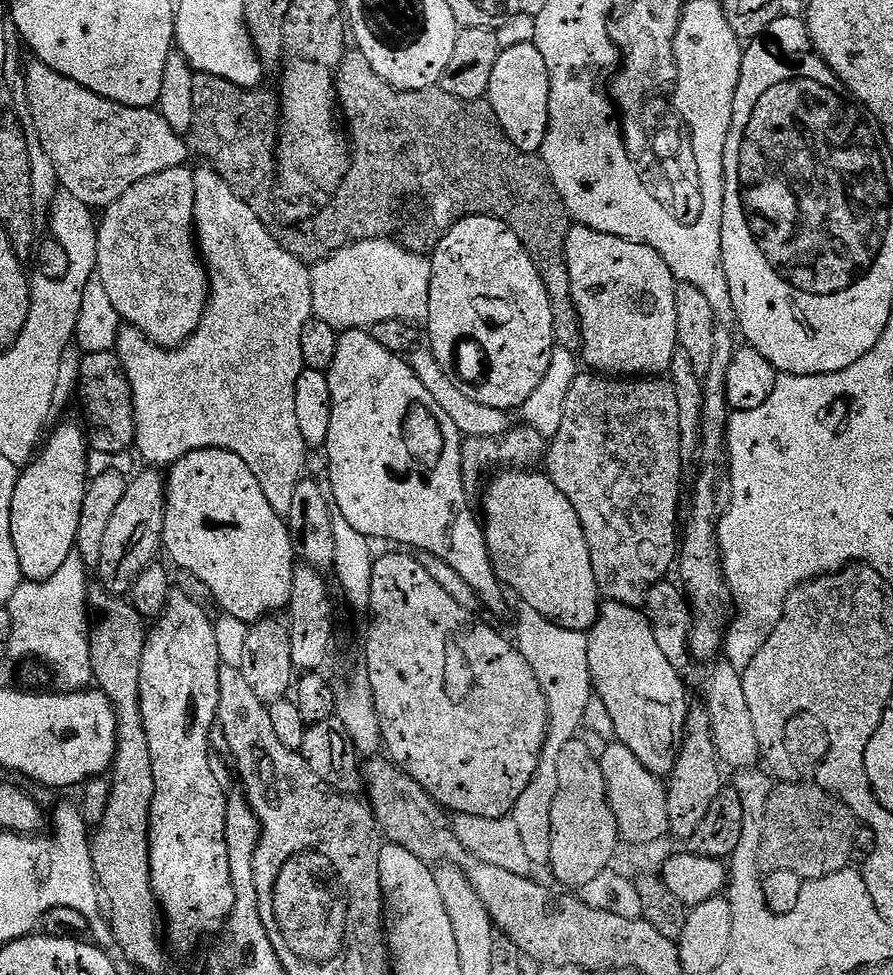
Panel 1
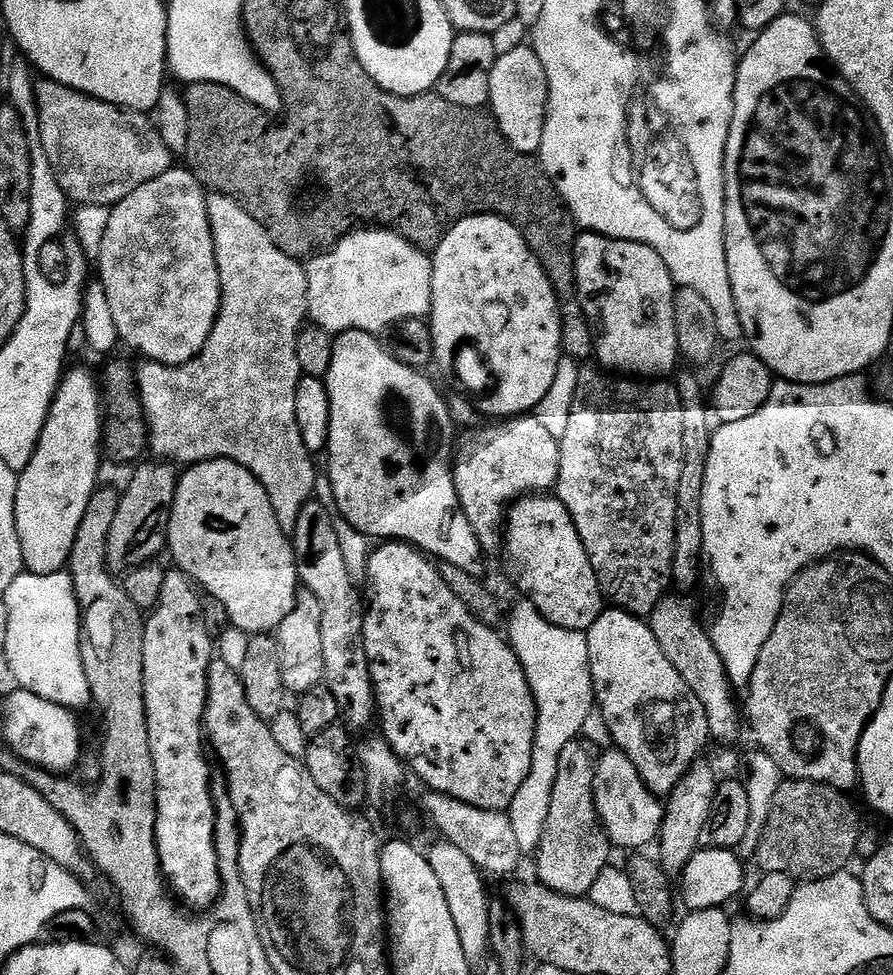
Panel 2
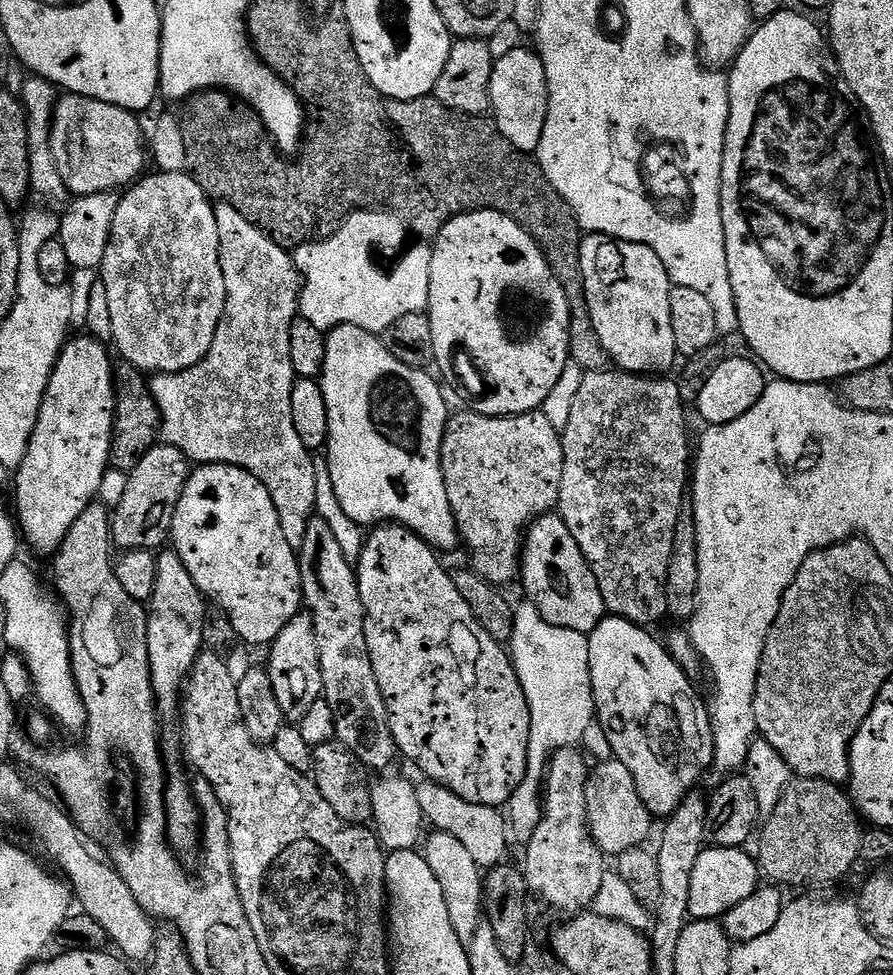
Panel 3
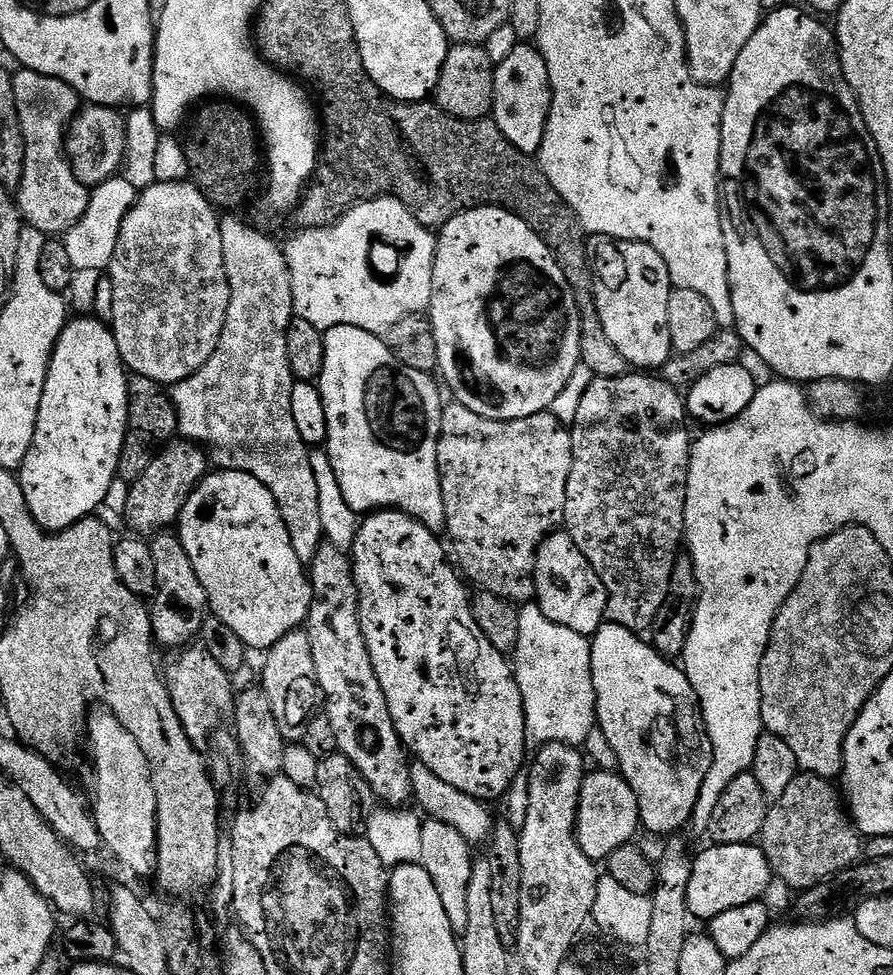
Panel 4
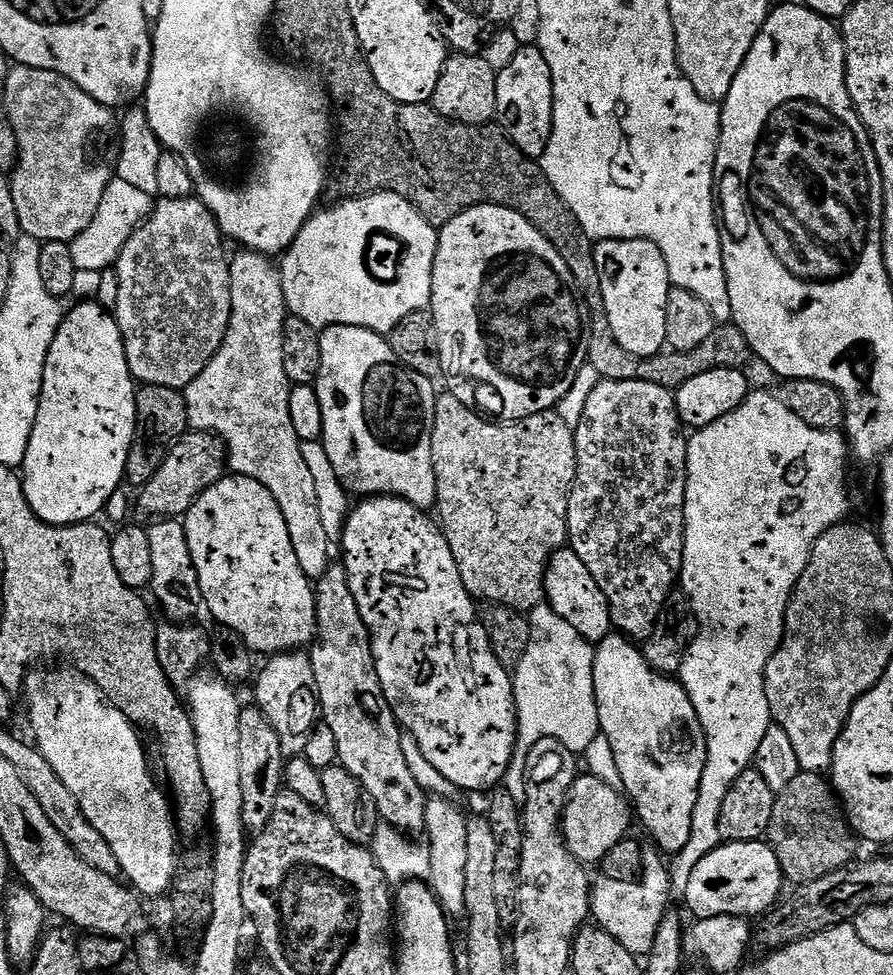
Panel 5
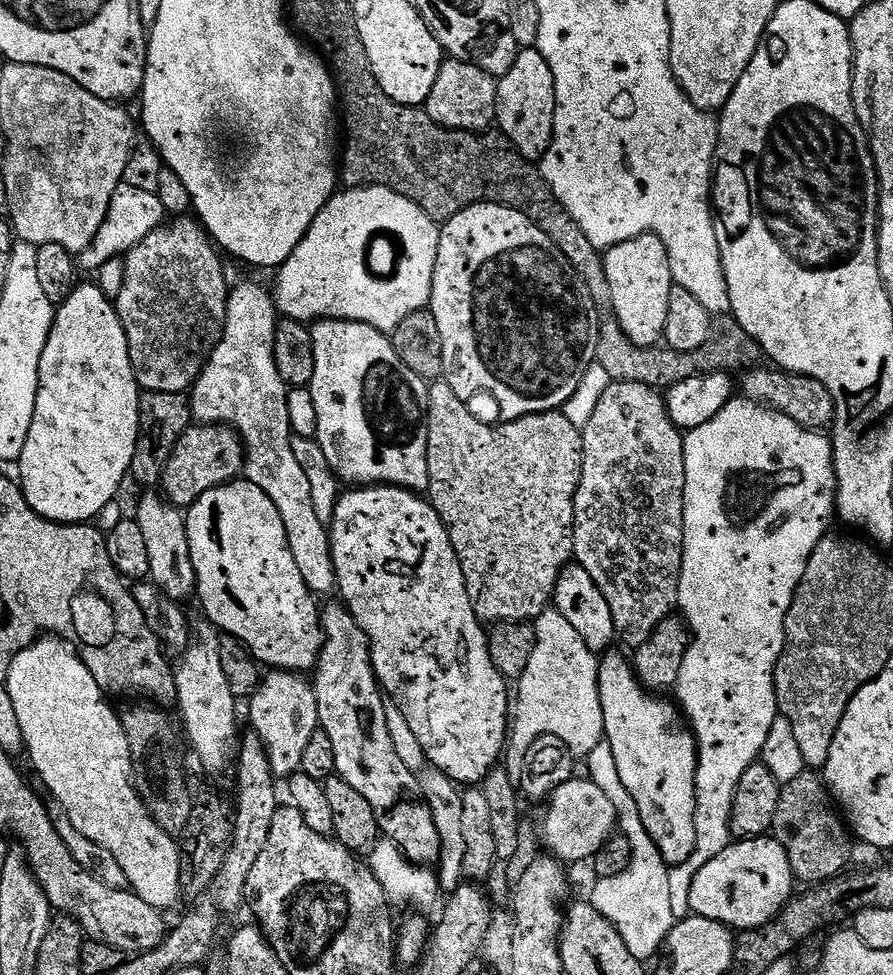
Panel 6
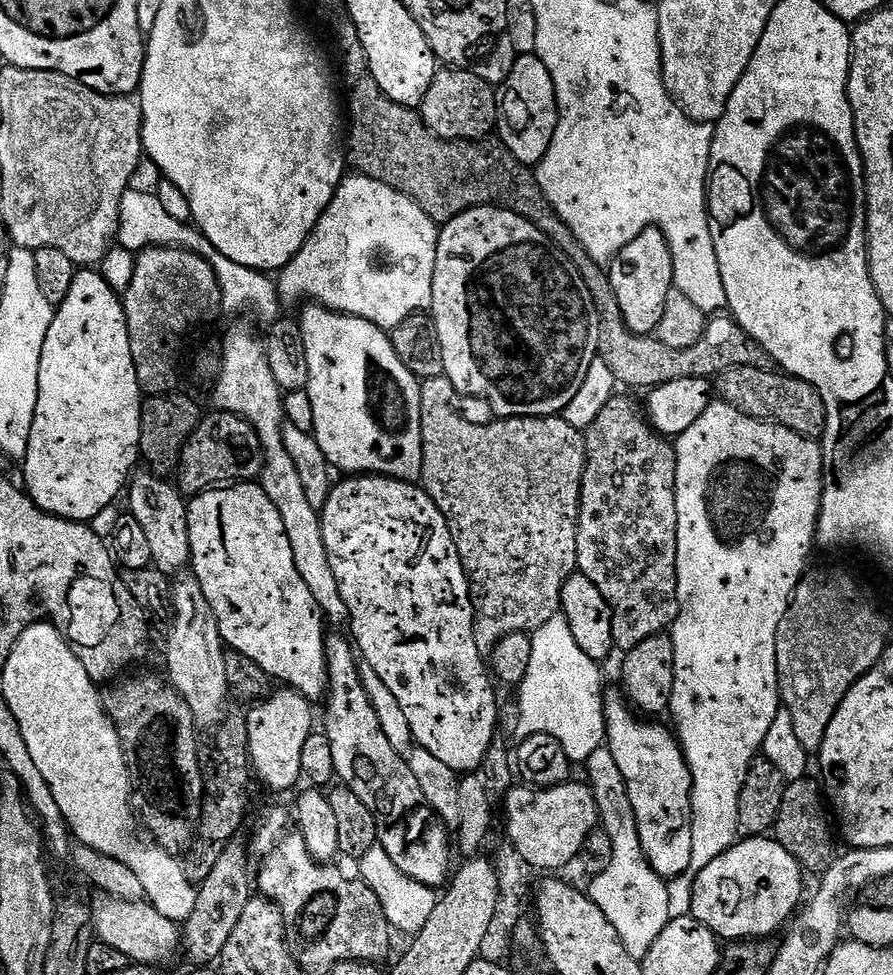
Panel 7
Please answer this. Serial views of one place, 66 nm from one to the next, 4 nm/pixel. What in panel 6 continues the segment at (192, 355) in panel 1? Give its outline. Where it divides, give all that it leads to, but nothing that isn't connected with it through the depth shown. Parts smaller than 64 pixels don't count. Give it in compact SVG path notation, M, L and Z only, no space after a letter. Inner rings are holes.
M240 284L229 291L224 333L212 356L204 364L200 377L190 389L192 415L202 424L226 424L240 435L240 441L244 443L243 475L254 486L262 489L266 498L274 502L274 506L278 506L282 526L286 526L286 542L290 542L290 554L294 554L294 563L302 573L302 582L306 582L313 594L323 598L327 592L337 591L334 558L328 541L329 525L324 524L318 514L314 514L314 502L310 495L306 470L302 470L292 449L294 435L287 406L290 389L286 382L282 382L282 374L278 374L278 366L274 362L274 334L277 323L276 301L269 289L267 292L260 284Z

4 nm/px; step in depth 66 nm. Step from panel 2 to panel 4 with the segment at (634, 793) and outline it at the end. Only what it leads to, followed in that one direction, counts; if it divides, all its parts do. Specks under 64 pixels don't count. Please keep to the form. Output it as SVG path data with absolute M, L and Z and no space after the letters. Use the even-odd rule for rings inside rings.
M592 770L584 777L584 785L580 791L580 813L576 819L576 836L580 840L582 850L588 858L597 862L607 861L614 850L618 850L624 844L633 843L637 839L636 831L641 831L640 811L638 810L638 798L634 790L624 781L623 776L616 770Z

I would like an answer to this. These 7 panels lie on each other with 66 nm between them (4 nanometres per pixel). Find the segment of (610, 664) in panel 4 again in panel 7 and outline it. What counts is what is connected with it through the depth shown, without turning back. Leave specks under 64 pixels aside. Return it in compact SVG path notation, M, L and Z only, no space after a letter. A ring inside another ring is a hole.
M609 687L607 691L604 693L604 734L606 737L606 746L610 750L610 754L614 758L614 762L618 762L618 770L622 770L622 778L626 782L626 790L628 791L628 797L630 798L630 806L634 806L634 818L636 819L636 825L638 826L638 838L642 842L642 850L646 854L646 858L650 862L650 866L652 867L659 876L663 876L665 881L673 880L676 876L681 876L686 869L690 866L690 849L694 847L694 838L692 837L692 779L690 778L690 770L688 769L688 763L686 762L686 758L684 757L684 751L680 749L680 741L676 739L675 735L671 731L668 732L666 729L663 728L662 725L656 724L660 722L653 722L651 719L648 718L641 718L633 709L630 707L623 691L619 687L611 688Z

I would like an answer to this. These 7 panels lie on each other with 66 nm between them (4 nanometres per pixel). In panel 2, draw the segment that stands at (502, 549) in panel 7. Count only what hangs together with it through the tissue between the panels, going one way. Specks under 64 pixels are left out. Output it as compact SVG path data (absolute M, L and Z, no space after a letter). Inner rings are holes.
M534 414L492 422L489 428L472 426L454 444L452 477L462 514L474 530L485 553L499 553L504 542L506 509L521 496L555 489L560 465L560 442L542 427Z

